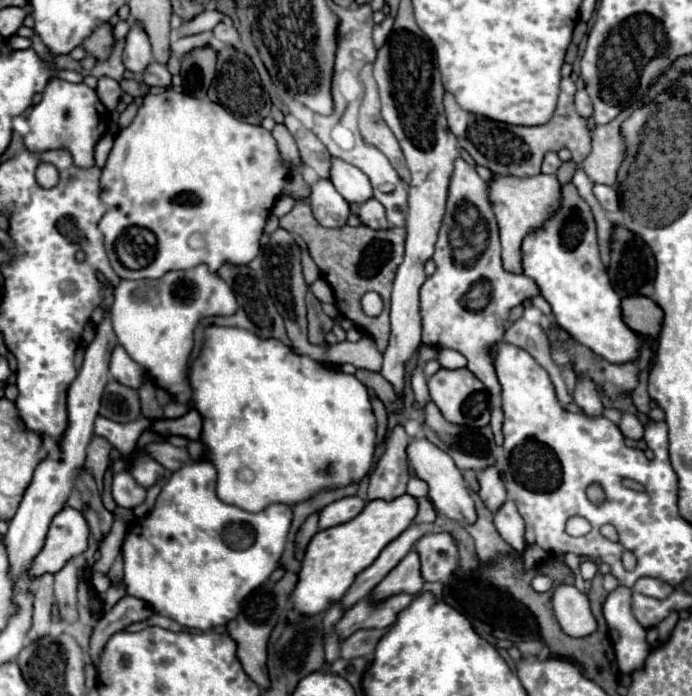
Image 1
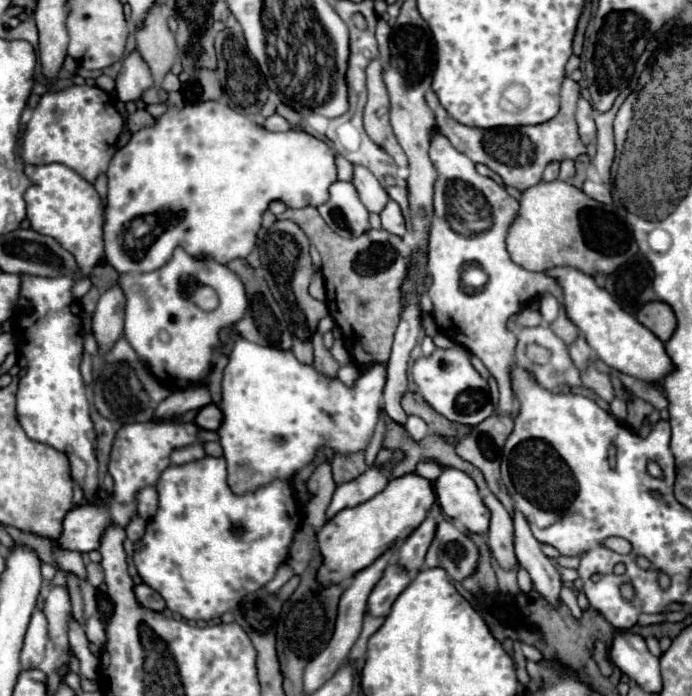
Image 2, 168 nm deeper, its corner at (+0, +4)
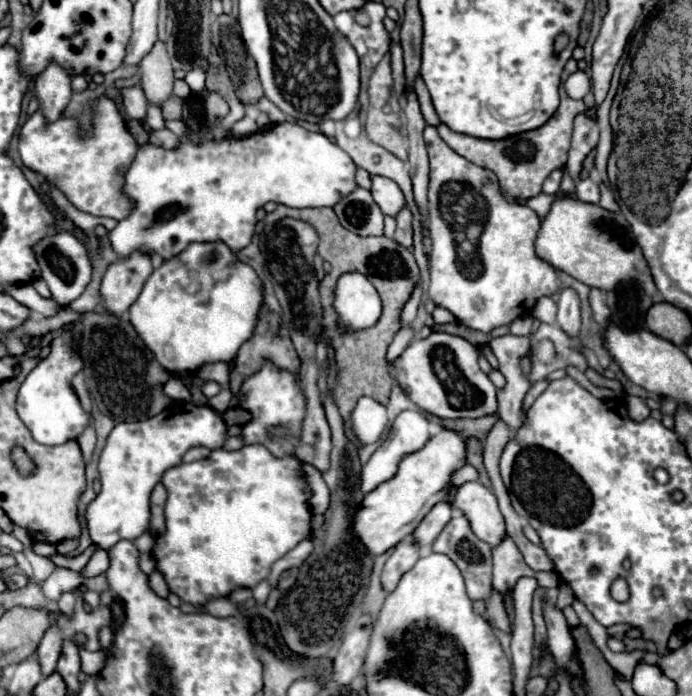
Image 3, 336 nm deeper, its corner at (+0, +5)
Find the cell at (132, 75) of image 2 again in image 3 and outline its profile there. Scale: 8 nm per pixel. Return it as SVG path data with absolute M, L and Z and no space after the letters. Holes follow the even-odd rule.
M131 86L123 90L123 104L125 104L125 114L129 120L143 122L147 114L147 98L143 96L141 86Z

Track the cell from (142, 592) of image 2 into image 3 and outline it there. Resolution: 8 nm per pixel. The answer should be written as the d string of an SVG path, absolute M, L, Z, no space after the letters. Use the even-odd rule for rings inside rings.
M155 570L155 572L149 576L149 584L151 584L151 588L153 588L161 598L167 598L169 586L167 586L167 582L165 582L165 578L163 578L163 574L161 574L159 570Z

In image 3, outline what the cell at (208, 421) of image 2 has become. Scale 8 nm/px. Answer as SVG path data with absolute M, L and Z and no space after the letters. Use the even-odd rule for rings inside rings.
M231 408L231 410L223 412L223 418L225 418L227 424L241 424L241 426L245 426L251 420L251 412L247 412L243 408L237 408L237 410Z

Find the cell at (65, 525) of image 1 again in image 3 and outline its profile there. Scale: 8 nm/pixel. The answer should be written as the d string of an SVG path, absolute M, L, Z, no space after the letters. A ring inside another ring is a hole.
M173 404L161 414L141 420L117 424L99 458L101 492L87 506L87 522L91 540L99 548L113 548L119 540L135 540L149 530L151 508L149 496L167 468L179 466L183 454L193 446L223 448L227 440L227 424L211 406Z

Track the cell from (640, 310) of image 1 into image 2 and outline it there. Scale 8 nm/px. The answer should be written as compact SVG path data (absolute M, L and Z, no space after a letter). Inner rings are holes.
M651 301L645 303L639 311L637 311L637 321L641 325L645 325L649 331L653 331L663 343L671 337L671 333L675 331L675 315L669 309L667 303L663 301Z

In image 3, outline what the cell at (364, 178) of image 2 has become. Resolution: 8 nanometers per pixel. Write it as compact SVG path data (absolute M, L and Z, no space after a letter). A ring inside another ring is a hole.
M375 176L371 194L373 194L375 202L379 204L381 212L387 214L387 216L397 216L399 210L405 208L405 196L403 196L401 188L389 178Z

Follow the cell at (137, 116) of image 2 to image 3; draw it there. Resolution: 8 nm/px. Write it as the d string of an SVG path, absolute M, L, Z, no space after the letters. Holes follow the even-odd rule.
M167 128L165 130L153 130L153 134L149 138L151 138L151 144L167 148L167 150L173 150L173 148L179 146L179 138Z

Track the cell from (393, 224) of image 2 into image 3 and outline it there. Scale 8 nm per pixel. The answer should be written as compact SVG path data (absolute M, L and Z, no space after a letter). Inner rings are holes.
M403 208L403 212L399 212L399 216L395 220L397 220L397 230L395 230L393 240L411 250L413 248L413 228L411 228L413 216L411 216L411 212L407 208Z

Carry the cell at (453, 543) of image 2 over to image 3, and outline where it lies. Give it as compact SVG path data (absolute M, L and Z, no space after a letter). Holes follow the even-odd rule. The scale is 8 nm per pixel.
M455 516L451 518L451 522L443 528L443 532L437 536L435 544L433 544L433 550L435 552L443 552L447 556L451 556L455 560L455 564L459 566L463 578L465 578L465 584L467 584L467 596L471 600L487 600L493 592L491 588L491 566L493 566L493 558L491 558L491 552L489 550L489 544L479 540L471 526L469 526L469 520L465 516Z

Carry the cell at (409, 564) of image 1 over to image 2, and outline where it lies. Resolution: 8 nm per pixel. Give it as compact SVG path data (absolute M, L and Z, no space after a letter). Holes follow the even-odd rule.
M427 517L401 545L399 545L399 561L397 565L405 567L407 571L421 571L425 553L433 541L435 535L435 521Z

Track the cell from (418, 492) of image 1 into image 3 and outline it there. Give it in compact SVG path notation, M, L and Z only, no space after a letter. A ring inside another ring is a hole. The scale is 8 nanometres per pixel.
M465 464L463 468L459 468L459 470L451 476L451 482L453 482L453 486L461 486L461 484L465 484L465 482L469 482L469 480L477 480L477 478L479 478L477 470L475 470L471 464Z

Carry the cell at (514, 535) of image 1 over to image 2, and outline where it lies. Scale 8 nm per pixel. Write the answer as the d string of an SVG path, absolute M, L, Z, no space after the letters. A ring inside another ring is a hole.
M519 509L513 513L513 537L515 537L515 555L521 567L525 567L533 579L533 587L551 603L559 603L559 589L561 589L561 573L551 563L549 557L543 555L541 543L535 541L527 519Z

